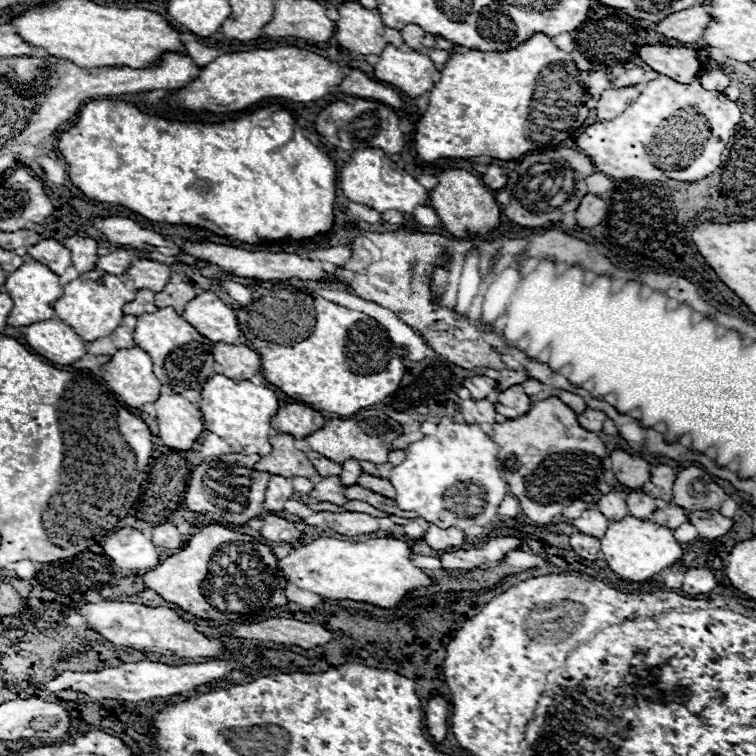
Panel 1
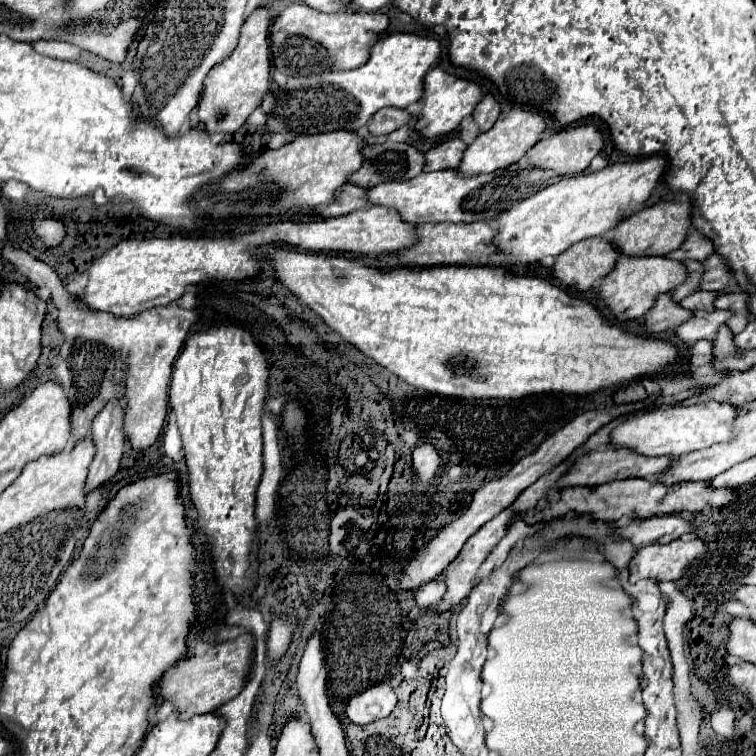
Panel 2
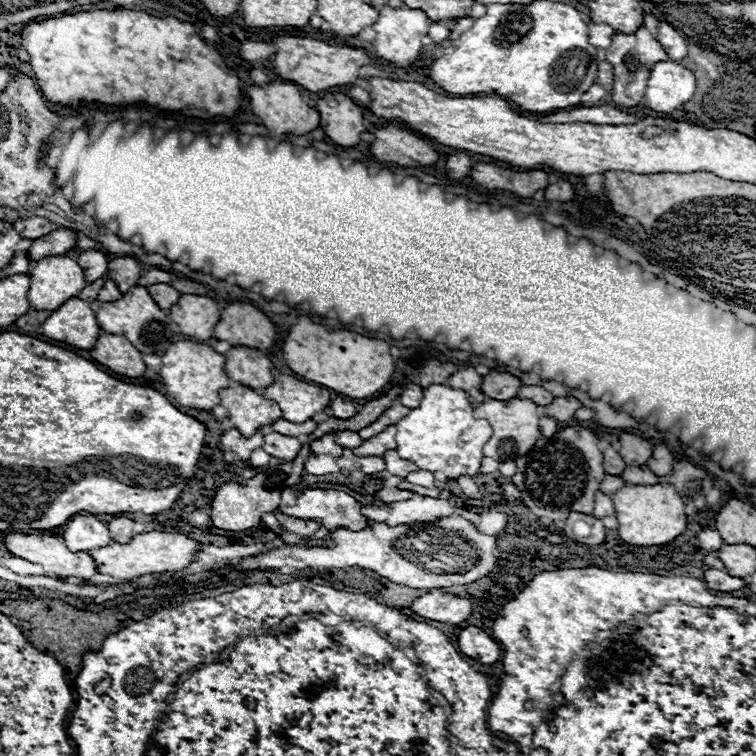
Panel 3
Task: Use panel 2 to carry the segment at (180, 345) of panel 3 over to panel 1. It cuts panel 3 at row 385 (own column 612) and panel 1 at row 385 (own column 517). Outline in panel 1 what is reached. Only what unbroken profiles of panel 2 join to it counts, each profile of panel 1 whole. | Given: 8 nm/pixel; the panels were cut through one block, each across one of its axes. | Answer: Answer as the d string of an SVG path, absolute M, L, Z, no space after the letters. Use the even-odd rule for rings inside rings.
M216 374L208 382L204 382L202 400L204 404L200 406L200 410L206 430L214 432L224 442L228 442L234 452L244 456L268 456L268 452L272 452L272 444L268 442L272 434L270 418L280 408L276 392L266 386L256 386L250 380L232 380L222 374Z

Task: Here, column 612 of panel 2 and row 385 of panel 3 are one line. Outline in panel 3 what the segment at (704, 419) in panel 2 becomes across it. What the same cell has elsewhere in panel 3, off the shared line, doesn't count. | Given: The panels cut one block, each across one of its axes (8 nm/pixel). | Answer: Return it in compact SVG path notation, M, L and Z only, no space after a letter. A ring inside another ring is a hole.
M430 384L424 388L424 396L418 408L412 408L404 420L398 420L396 452L404 460L412 460L420 470L442 472L446 478L456 480L458 476L474 476L480 472L484 458L482 446L490 440L492 428L486 420L472 416L472 404L464 390L456 390L442 384Z

